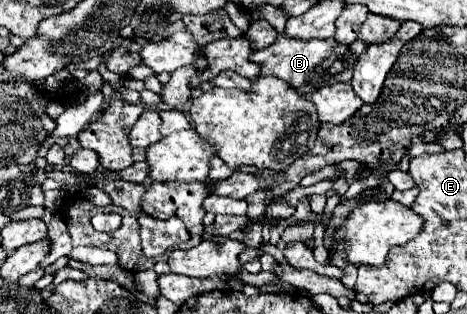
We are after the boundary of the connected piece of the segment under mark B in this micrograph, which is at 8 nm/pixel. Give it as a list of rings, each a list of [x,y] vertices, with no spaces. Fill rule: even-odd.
[[[284,34],[276,38],[274,44],[270,44],[264,50],[258,50],[250,56],[256,64],[262,66],[260,76],[276,76],[284,82],[288,82],[300,96],[306,96],[322,84],[336,84],[336,82],[350,82],[352,68],[358,60],[358,56],[348,56],[348,46],[334,44],[334,40],[290,40]]]

